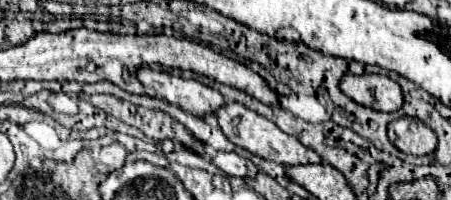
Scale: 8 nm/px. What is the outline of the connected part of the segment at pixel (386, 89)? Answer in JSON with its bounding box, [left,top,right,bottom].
[341,75,403,111]

